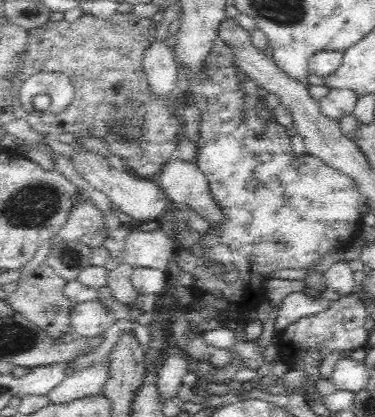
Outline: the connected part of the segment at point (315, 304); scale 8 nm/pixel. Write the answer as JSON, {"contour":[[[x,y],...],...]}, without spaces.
{"contour":[[[294,291],[288,293],[283,299],[277,318],[275,320],[275,331],[283,330],[289,323],[292,323],[299,317],[316,313],[323,310],[328,305],[328,300],[325,298],[312,297],[304,291]]]}

